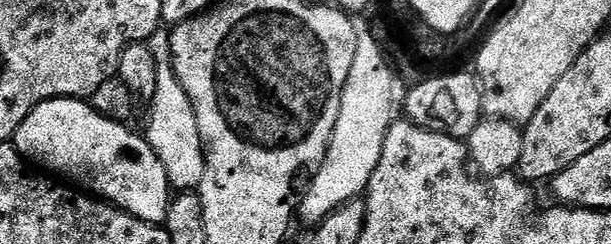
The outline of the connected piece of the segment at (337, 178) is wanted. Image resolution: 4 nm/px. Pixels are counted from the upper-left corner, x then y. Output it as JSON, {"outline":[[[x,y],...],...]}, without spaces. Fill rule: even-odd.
{"outline":[[[354,21],[355,28],[355,64],[351,64],[351,76],[347,76],[347,84],[343,88],[343,96],[339,104],[339,120],[335,120],[335,132],[331,136],[331,144],[327,148],[327,156],[319,168],[317,175],[309,181],[305,195],[301,198],[299,218],[309,228],[320,226],[331,212],[335,212],[352,198],[360,198],[369,189],[369,181],[375,172],[375,164],[379,164],[379,156],[383,152],[383,140],[387,136],[390,124],[395,120],[393,114],[393,70],[387,59],[381,55],[382,43],[373,35],[370,23]]]}

